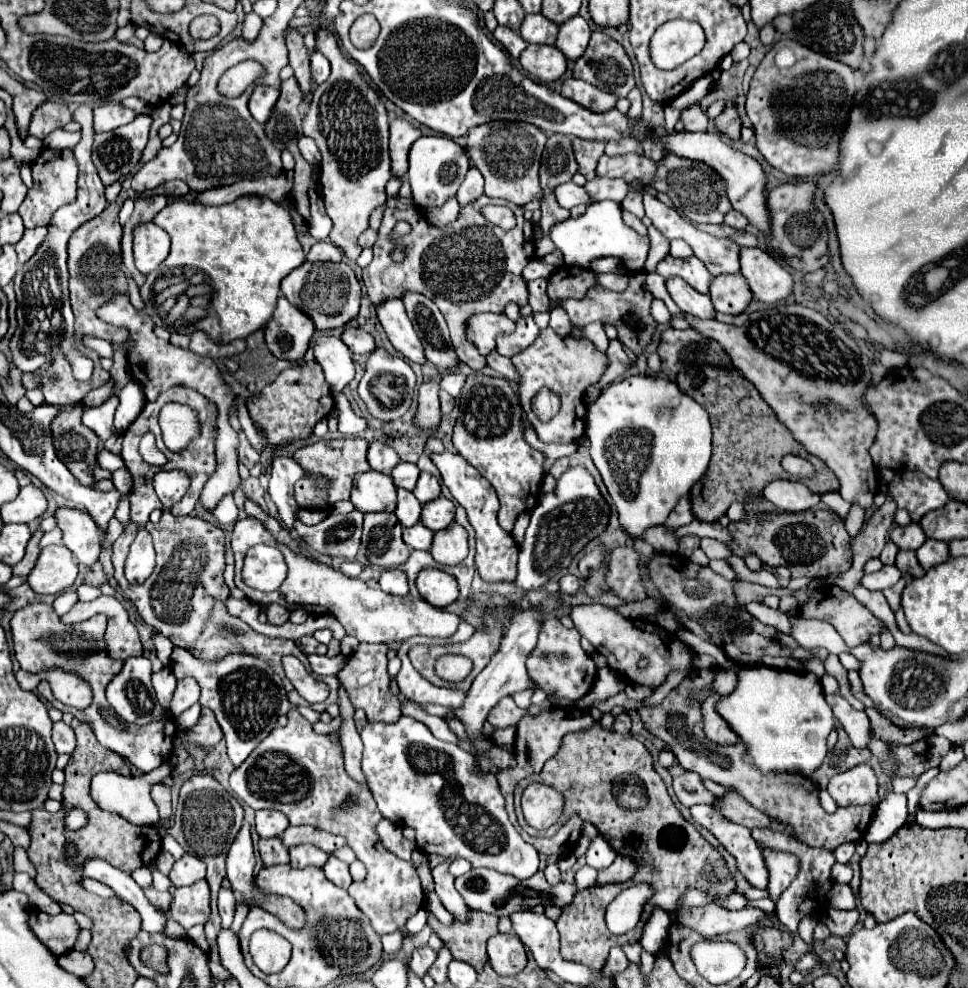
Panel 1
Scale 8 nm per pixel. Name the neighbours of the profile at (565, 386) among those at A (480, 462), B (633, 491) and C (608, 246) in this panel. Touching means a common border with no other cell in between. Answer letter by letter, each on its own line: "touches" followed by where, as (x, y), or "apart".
A: touches (519, 402)
B: touches (585, 418)
C: apart

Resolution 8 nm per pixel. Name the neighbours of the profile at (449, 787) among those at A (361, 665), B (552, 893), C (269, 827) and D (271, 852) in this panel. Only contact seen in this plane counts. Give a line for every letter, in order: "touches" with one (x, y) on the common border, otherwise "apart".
A: touches (385, 721)
B: touches (505, 872)
C: apart
D: apart

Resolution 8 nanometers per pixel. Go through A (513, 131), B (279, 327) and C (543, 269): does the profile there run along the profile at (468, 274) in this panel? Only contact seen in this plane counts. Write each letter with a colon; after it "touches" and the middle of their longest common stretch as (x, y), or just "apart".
A: touches (494, 197)
B: apart
C: touches (528, 262)

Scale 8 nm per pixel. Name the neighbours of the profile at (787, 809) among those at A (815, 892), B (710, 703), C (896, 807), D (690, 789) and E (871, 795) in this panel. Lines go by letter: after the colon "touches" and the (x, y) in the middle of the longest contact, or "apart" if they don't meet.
A: touches (813, 846)
B: touches (704, 731)
C: touches (869, 822)
D: touches (697, 773)
E: touches (857, 805)

